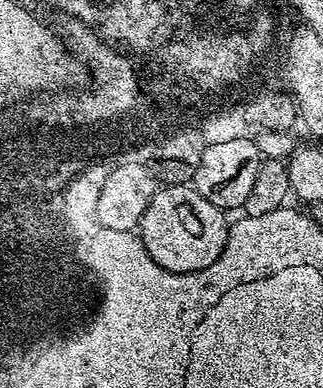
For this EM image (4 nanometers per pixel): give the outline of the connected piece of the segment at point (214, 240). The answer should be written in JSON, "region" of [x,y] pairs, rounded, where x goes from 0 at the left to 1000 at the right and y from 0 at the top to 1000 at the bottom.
{"region":[[[579,472],[563,474],[526,474],[523,485],[514,490],[498,490],[471,513],[471,536],[458,536],[458,557],[446,557],[437,567],[433,582],[433,608],[430,626],[443,629],[446,649],[458,657],[471,673],[477,673],[489,686],[508,691],[514,701],[610,701],[625,696],[638,686],[650,686],[650,675],[672,670],[700,634],[706,621],[706,593],[712,585],[712,567],[703,567],[697,539],[663,531],[663,521],[638,521],[638,510],[625,510],[625,500],[613,500],[604,485],[585,479]]]}

